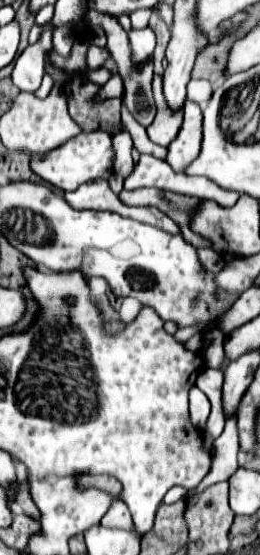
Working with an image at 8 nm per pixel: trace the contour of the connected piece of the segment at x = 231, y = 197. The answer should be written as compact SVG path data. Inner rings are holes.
M140 155L138 165L124 179L124 185L126 189L158 187L164 191L194 195L200 199L216 201L220 207L226 209L238 201L238 193L226 191L206 177L188 177L184 173L176 173L165 160L156 159L152 155Z

